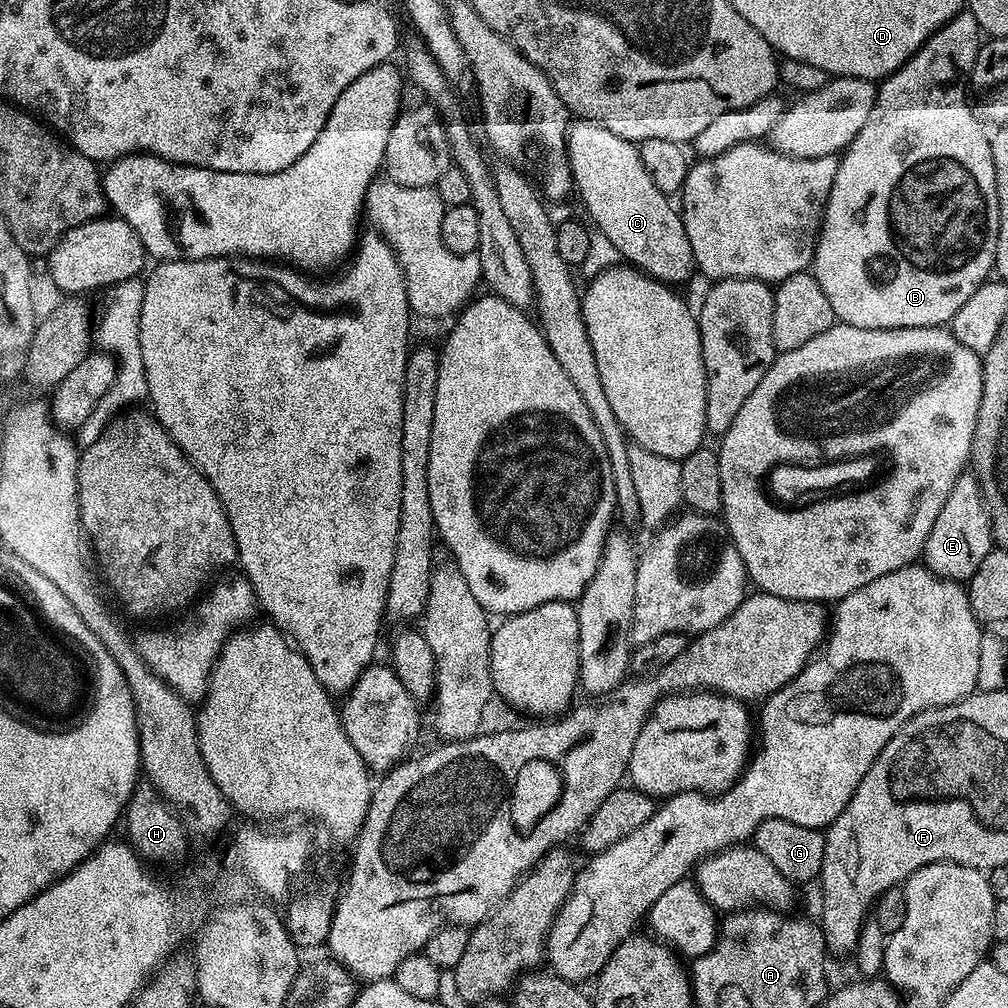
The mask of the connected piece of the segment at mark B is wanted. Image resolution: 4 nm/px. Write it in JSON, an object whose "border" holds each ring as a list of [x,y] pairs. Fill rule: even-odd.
{"border":[[[962,10],[950,18],[950,22],[942,25],[893,76],[886,76],[879,81],[870,118],[866,118],[854,142],[850,142],[839,157],[838,174],[834,176],[834,186],[830,188],[824,221],[820,223],[820,239],[816,242],[816,253],[810,265],[818,286],[822,286],[830,306],[834,306],[839,323],[859,328],[938,328],[947,325],[954,314],[962,310],[962,302],[966,302],[966,298],[970,298],[970,294],[974,294],[974,290],[978,290],[993,275],[1000,215],[992,141],[985,121],[973,105],[972,108],[968,105],[968,96],[960,85],[963,80],[965,83],[969,79],[981,43],[982,33],[972,12]]]}

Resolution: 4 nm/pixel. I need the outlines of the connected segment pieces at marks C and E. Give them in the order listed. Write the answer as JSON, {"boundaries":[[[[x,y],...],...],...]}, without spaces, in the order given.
{"boundaries":[[[[577,119],[568,129],[566,151],[574,192],[577,197],[580,195],[580,200],[588,211],[587,219],[594,225],[595,231],[610,238],[615,249],[631,267],[638,268],[653,280],[661,280],[669,286],[681,286],[691,278],[692,272],[694,276],[697,271],[694,250],[690,246],[690,238],[686,238],[683,215],[678,211],[677,205],[675,208],[668,201],[671,200],[669,193],[654,186],[654,178],[650,178],[646,166],[642,166],[639,147],[633,141],[618,138],[618,134],[610,134],[610,130],[592,120]]],[[[965,470],[954,482],[954,490],[950,490],[946,506],[942,506],[938,518],[934,518],[934,526],[930,526],[930,534],[924,543],[922,563],[935,576],[967,582],[972,579],[974,570],[982,566],[982,558],[986,558],[993,547],[992,519],[988,516],[988,508],[984,504],[976,477],[971,471]]]]}

